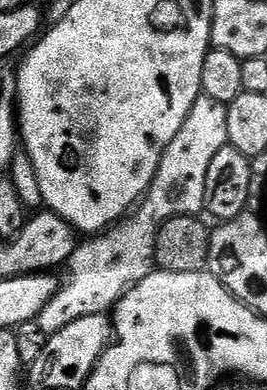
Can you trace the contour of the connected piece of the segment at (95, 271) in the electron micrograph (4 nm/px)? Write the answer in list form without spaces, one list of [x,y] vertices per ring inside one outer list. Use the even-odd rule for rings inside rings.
[[[200,94],[185,117],[185,125],[169,141],[163,150],[157,171],[149,189],[137,206],[114,227],[96,234],[76,246],[75,252],[65,264],[67,276],[62,276],[59,291],[39,314],[41,329],[48,333],[65,329],[81,317],[107,315],[114,312],[121,297],[145,277],[149,277],[155,266],[157,233],[165,221],[182,215],[202,216],[205,211],[205,176],[213,157],[228,146],[229,113],[227,104],[213,101],[213,97]]]

